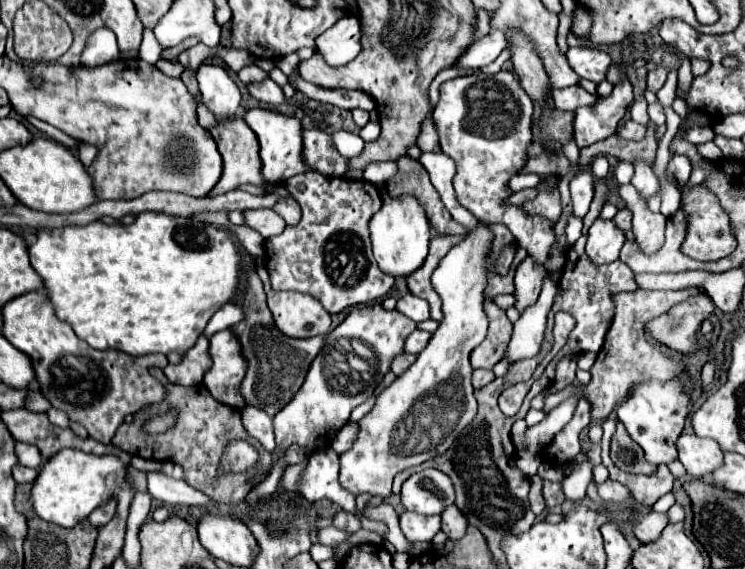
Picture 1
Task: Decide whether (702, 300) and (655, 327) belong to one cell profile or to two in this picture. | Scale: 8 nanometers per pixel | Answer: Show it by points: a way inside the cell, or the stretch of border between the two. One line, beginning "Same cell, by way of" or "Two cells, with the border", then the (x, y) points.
Same cell, by way of (676, 316)

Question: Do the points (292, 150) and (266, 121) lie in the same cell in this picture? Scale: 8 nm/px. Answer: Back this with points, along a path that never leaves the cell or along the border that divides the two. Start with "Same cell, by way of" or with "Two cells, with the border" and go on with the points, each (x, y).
Same cell, by way of (293, 149)

